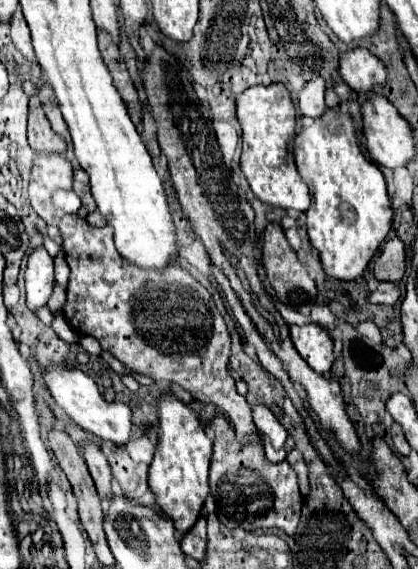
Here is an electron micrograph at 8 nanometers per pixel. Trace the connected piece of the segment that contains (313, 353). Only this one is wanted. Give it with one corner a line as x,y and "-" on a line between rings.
317,323
307,325
291,325
291,341
299,355
309,363
309,367
317,373
327,373
333,365
333,339
331,335

